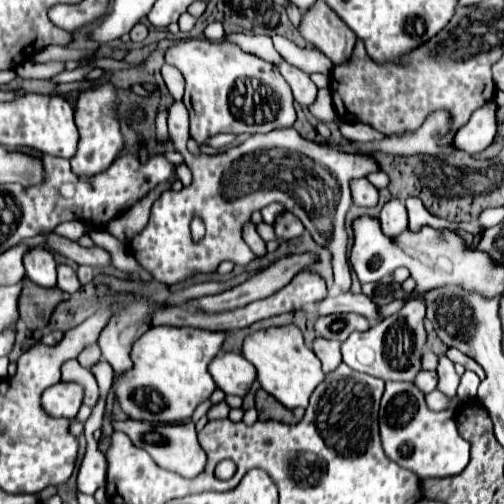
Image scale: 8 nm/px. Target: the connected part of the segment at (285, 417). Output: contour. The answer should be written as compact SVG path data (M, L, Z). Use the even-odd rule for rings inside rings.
M264 390L256 392L256 410L258 410L258 418L260 420L268 420L270 418L270 420L286 422L286 424L294 424L304 414L302 408L296 408L296 410L284 408L278 400L268 396Z

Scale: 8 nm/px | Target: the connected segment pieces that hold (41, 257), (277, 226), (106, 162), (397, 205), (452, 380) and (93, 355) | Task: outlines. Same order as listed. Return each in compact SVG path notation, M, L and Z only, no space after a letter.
M30 248L24 254L24 268L26 276L40 286L56 286L56 260L54 254L46 248Z
M282 212L276 216L274 220L274 232L276 232L276 238L278 240L290 240L290 238L296 238L304 232L304 226L300 224L300 220L292 214L292 212Z
M104 84L96 90L80 94L76 114L74 114L80 140L78 140L76 154L70 158L70 166L76 176L94 176L98 172L104 172L114 162L116 154L122 150L124 138L120 134L120 118L112 108L114 102L116 102L116 92L112 84Z
M392 198L388 200L384 206L382 206L382 212L380 212L380 224L382 224L382 232L390 238L394 238L396 234L400 234L406 226L408 226L408 214L406 214L406 208L400 200Z
M438 356L438 390L446 396L446 398L456 398L456 388L458 388L458 374L454 372L454 364L446 358L446 356Z
M92 344L92 346L88 346L88 348L78 356L78 362L80 362L84 368L90 368L90 366L96 364L100 358L102 358L102 356L100 356L100 350L96 348L96 344Z

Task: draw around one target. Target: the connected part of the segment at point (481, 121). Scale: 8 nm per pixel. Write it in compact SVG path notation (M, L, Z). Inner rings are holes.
M490 100L474 110L470 120L456 132L456 146L468 154L478 154L488 148L496 136L496 102Z

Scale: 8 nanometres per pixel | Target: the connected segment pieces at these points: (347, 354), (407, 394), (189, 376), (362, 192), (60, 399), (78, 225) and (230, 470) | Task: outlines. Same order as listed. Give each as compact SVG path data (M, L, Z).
M410 300L400 312L370 326L366 332L352 332L342 342L342 362L356 372L366 372L382 380L414 380L420 370L422 348L426 344L424 300Z
M386 382L380 404L380 440L390 460L422 480L460 474L470 460L470 442L458 434L454 414L428 410L424 394L412 382Z
M154 326L132 344L132 368L114 380L120 408L132 420L174 424L190 420L194 408L208 400L216 384L208 374L210 360L222 350L224 334L196 328Z
M366 178L352 180L350 192L352 192L354 204L358 204L358 206L376 206L376 202L378 202L378 190Z
M58 382L42 392L42 408L52 418L74 418L82 404L82 388L72 382Z
M78 220L64 222L54 229L56 234L74 241L78 241L88 231L88 228Z
M223 460L215 468L216 477L222 480L231 478L235 472L236 464L231 460Z

